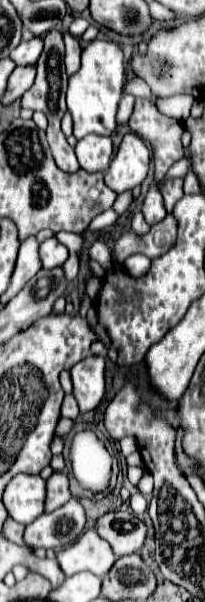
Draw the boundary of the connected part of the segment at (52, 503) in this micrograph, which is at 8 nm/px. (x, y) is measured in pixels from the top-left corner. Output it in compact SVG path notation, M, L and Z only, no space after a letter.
M53 472L47 480L47 498L45 498L45 512L53 512L55 508L63 506L71 498L69 480L63 472Z

